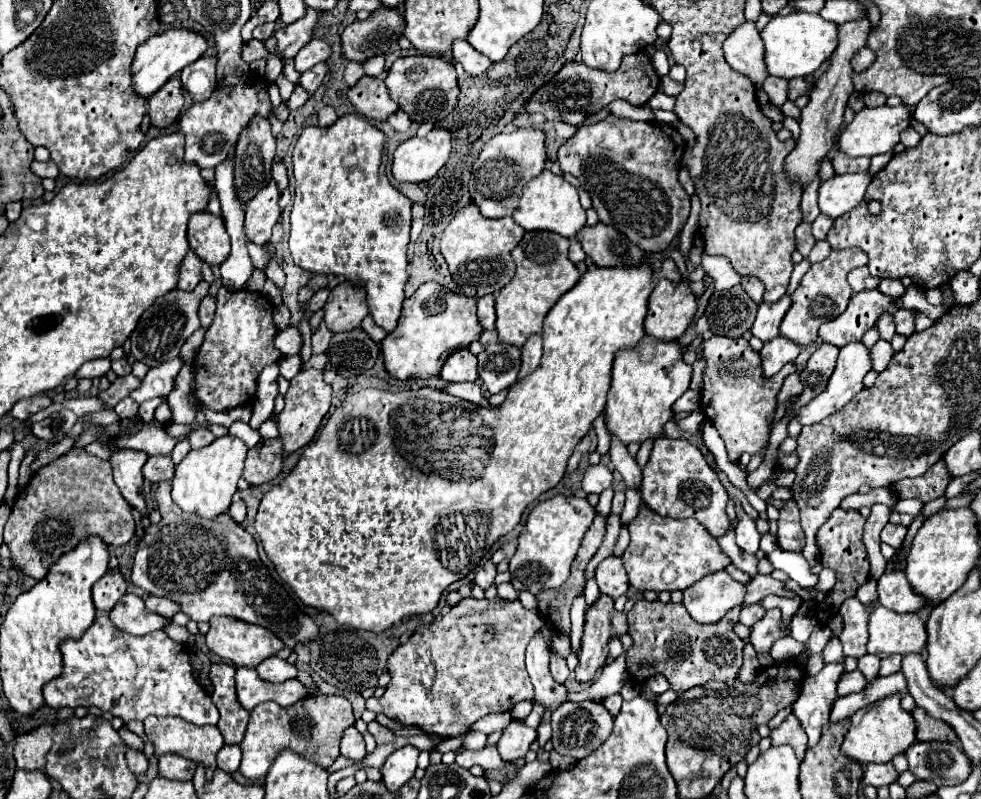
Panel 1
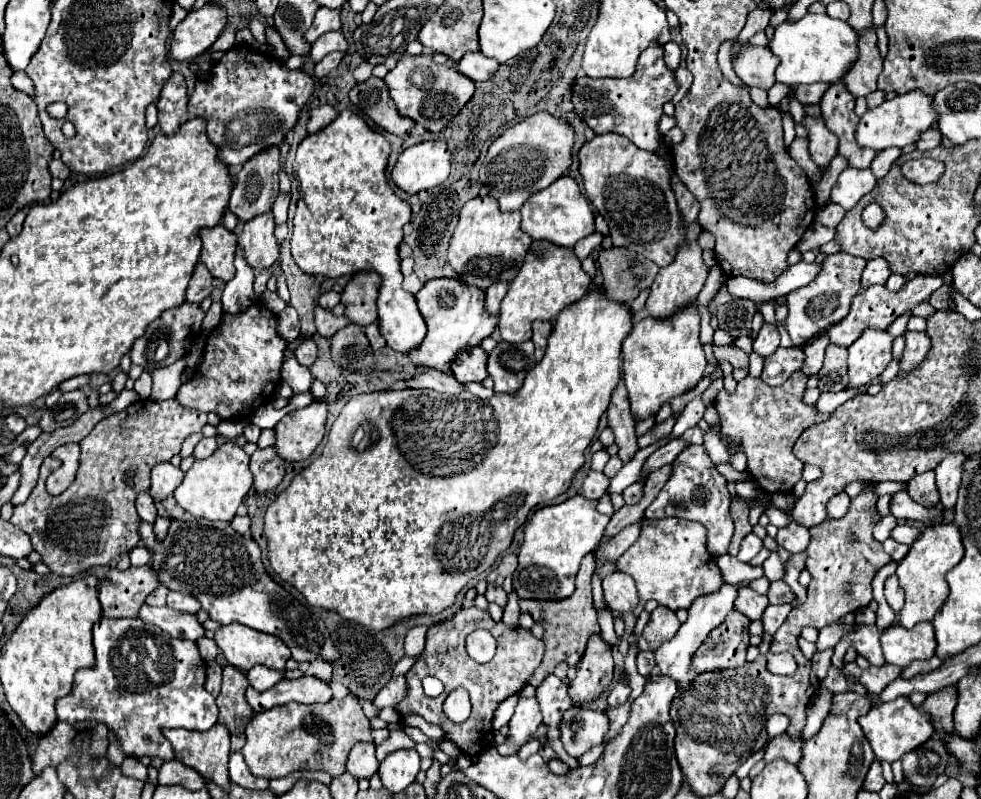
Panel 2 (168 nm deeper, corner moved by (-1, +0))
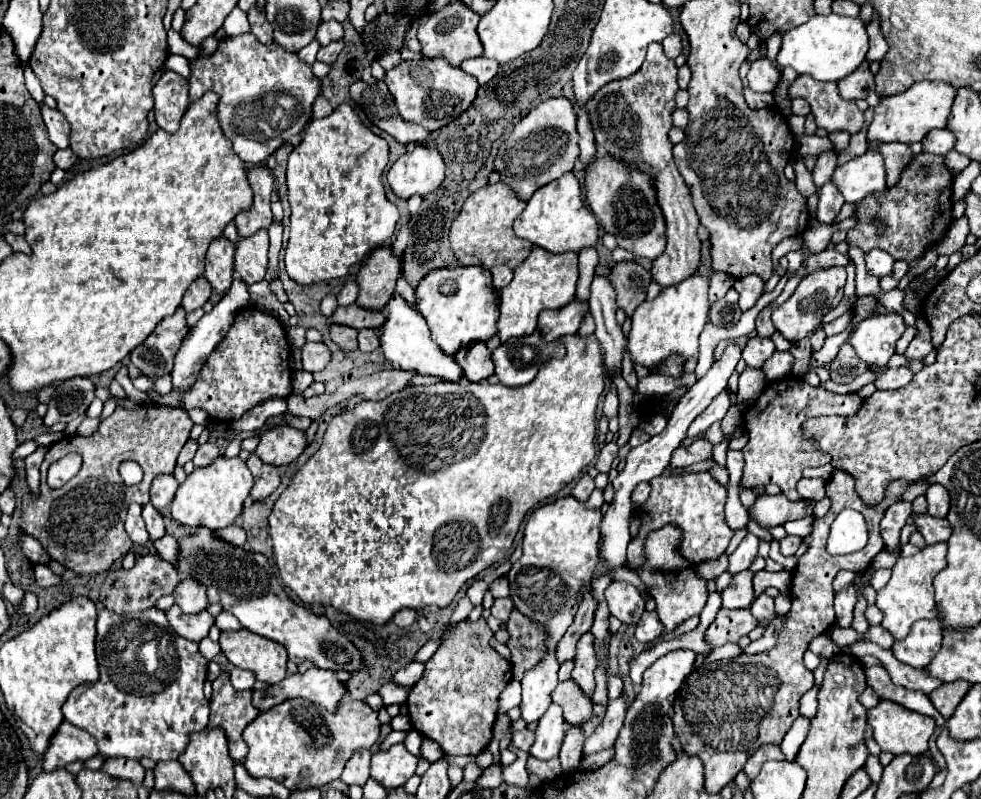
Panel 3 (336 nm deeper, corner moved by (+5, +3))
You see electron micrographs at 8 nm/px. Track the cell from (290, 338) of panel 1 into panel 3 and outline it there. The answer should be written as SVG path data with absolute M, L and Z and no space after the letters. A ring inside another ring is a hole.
M307 342L301 348L301 360L303 360L303 370L319 372L329 362L329 348L321 342Z

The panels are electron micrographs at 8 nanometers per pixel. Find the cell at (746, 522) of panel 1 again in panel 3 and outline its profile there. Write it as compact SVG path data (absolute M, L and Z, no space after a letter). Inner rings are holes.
M747 534L743 542L737 546L737 550L729 556L729 572L737 574L747 570L753 558L757 556L757 546L759 546L759 538L755 534Z

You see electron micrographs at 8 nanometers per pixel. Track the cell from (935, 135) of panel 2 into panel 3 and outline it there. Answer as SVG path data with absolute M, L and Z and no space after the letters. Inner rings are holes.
M931 130L931 132L921 140L921 144L923 144L923 148L925 148L927 152L943 154L943 156L945 156L945 154L953 148L955 136L953 136L951 132L947 132L947 130Z

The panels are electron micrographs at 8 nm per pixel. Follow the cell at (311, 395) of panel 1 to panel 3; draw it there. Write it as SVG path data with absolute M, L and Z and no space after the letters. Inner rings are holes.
M291 426L271 428L271 432L265 432L261 436L255 454L267 464L283 466L297 460L299 454L305 450L305 446L307 446L305 430L297 430Z

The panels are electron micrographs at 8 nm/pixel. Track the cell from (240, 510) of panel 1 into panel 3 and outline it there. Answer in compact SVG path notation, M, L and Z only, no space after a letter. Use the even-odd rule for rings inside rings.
M235 524L219 530L217 536L227 540L227 542L231 542L231 544L235 544L235 546L243 546L245 544L245 530L241 526L235 526Z

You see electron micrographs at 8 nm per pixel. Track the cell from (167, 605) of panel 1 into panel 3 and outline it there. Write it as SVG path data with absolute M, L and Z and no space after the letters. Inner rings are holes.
M181 580L179 588L175 588L173 592L173 598L175 598L175 604L187 614L195 614L207 608L205 588L195 580Z

